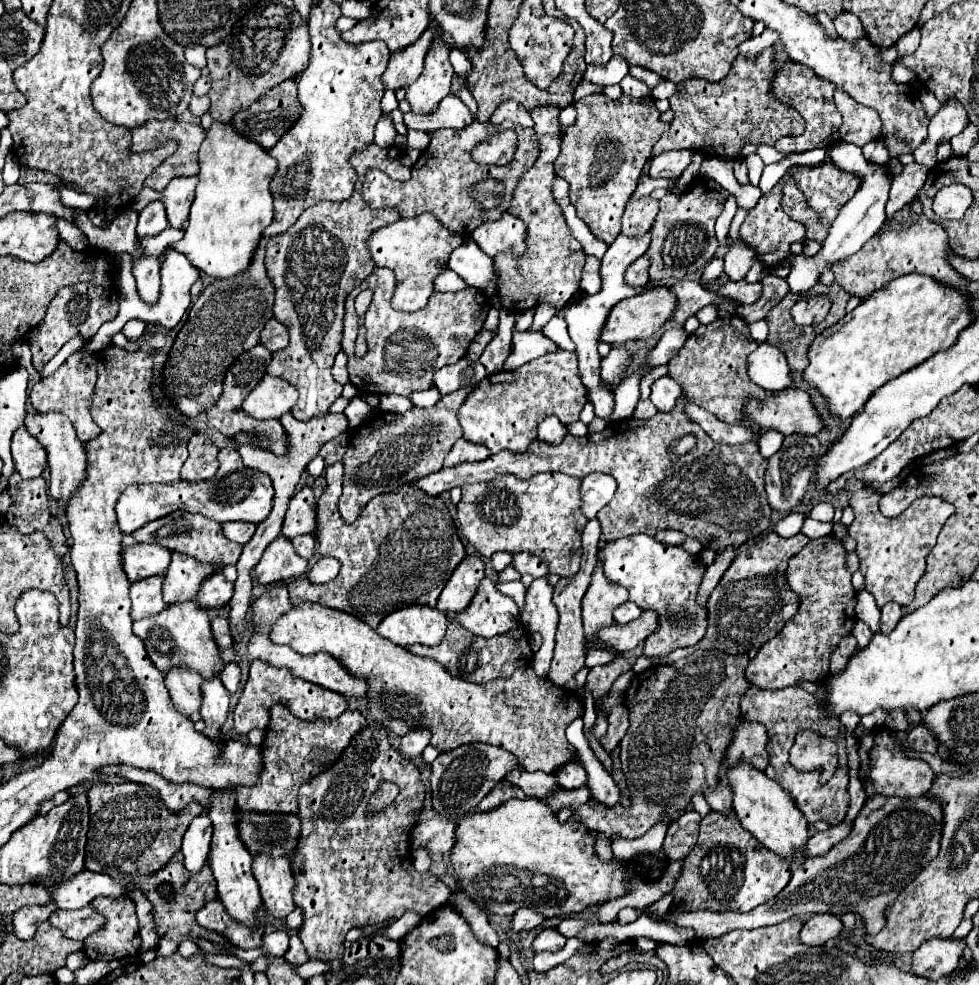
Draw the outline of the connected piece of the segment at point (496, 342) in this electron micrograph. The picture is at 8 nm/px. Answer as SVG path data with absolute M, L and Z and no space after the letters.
M501 309L501 323L499 323L499 333L497 337L485 347L483 355L481 355L481 363L485 365L487 373L493 375L497 371L503 369L505 359L511 353L511 331L515 325L515 313L509 309Z

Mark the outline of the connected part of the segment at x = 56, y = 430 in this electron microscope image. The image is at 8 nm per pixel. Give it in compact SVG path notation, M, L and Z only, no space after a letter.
M27 413L25 417L25 429L37 437L45 449L47 449L47 457L49 457L49 493L51 497L55 497L55 501L59 505L67 505L69 497L75 493L75 489L83 483L85 479L85 449L83 443L77 439L75 429L71 425L71 421L67 417L63 417L63 413Z

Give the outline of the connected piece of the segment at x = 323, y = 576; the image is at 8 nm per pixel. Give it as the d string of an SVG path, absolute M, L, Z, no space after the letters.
M321 557L315 567L309 571L309 581L311 583L329 583L331 579L337 577L339 573L339 561L333 557Z

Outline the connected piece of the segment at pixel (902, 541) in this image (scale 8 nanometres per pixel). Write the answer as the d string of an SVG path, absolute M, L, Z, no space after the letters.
M869 487L855 491L849 499L855 511L855 521L849 527L849 535L855 539L855 551L861 561L861 573L865 577L865 589L875 597L877 607L889 601L901 607L909 605L915 593L915 583L925 573L925 559L935 547L935 539L953 513L953 505L941 497L919 497L899 517L887 519L879 511L881 495Z

